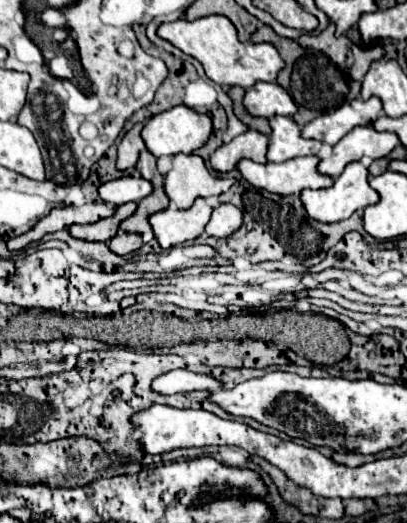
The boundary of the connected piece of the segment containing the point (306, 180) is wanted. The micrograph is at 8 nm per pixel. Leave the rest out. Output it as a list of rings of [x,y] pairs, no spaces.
[[[295,157],[283,163],[255,163],[241,159],[237,169],[257,189],[265,189],[277,195],[293,195],[303,189],[331,187],[333,179],[317,171],[319,157]]]

